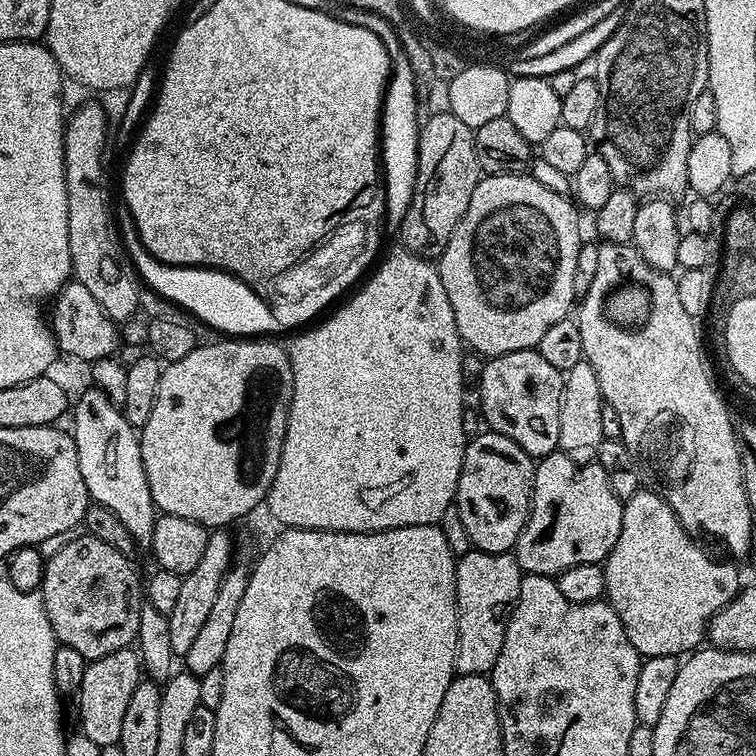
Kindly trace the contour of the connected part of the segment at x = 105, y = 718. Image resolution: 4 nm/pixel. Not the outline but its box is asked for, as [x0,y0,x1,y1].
[78,646,142,750]

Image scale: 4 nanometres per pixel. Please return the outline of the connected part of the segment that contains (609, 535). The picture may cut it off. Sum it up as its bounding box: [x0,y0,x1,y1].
[514,450,623,578]

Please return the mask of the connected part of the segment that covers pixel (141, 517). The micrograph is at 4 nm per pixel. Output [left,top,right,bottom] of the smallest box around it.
[70,386,158,549]

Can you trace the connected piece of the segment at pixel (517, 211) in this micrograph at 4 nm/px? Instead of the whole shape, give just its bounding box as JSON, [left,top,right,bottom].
[438,174,582,358]

